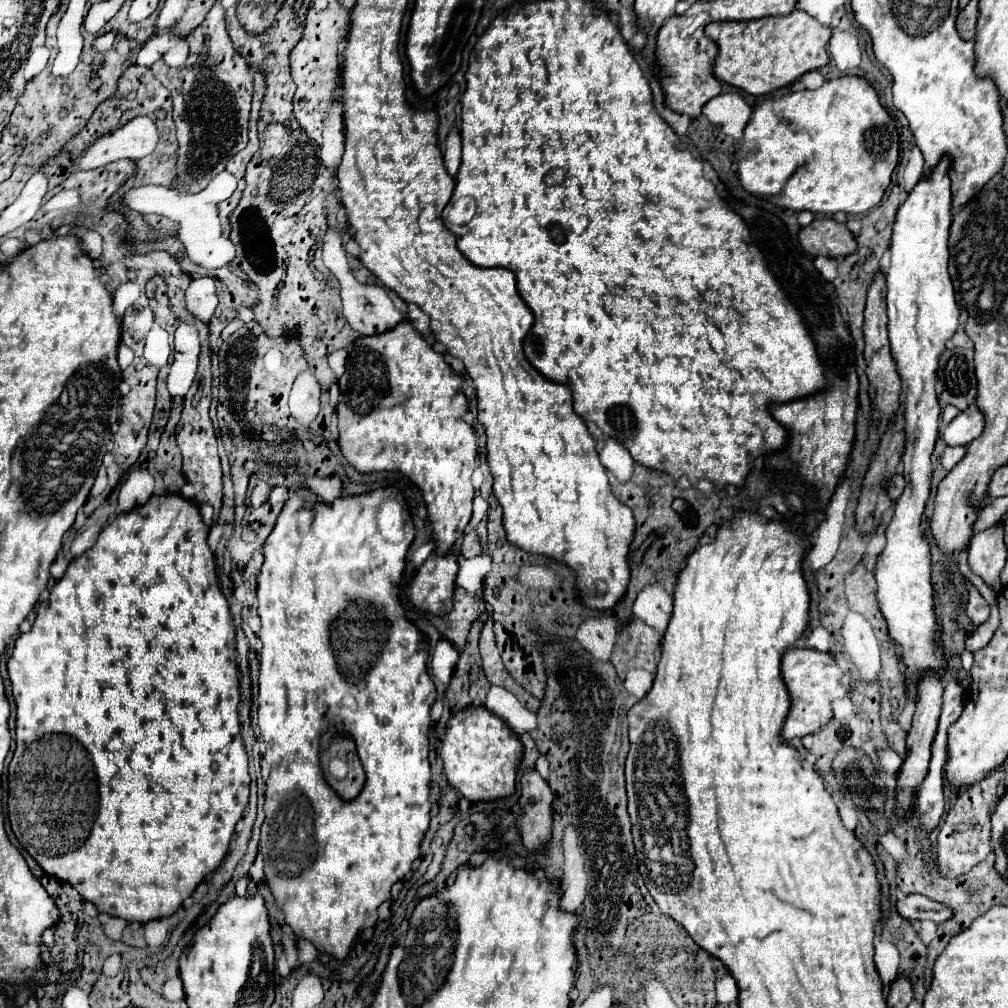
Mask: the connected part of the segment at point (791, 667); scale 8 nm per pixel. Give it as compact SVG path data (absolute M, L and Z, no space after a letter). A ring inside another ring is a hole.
M789 649L783 655L781 673L785 679L785 685L791 695L791 711L787 715L787 723L783 729L783 737L791 741L793 737L803 739L805 735L813 735L821 731L831 719L833 719L833 699L841 699L849 695L849 687L841 683L843 671L837 665L835 657L825 651L817 649Z

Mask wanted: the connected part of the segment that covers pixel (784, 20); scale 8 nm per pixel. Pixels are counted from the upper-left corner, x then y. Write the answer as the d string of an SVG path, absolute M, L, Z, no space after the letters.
M799 9L787 17L713 21L705 27L705 35L719 47L719 55L713 67L715 77L755 97L787 87L801 75L829 63L825 47L831 39L831 29Z

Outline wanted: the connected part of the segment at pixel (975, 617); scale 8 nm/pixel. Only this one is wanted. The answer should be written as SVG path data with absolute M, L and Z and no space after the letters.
M967 607L967 615L971 615L971 621L981 625L989 619L989 607Z

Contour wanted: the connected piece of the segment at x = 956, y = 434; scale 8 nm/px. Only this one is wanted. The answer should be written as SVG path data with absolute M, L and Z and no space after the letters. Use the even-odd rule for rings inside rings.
M971 405L971 407L967 407L967 411L961 411L943 429L943 441L949 447L969 445L973 439L977 439L983 433L983 429L985 429L985 417L977 405Z

